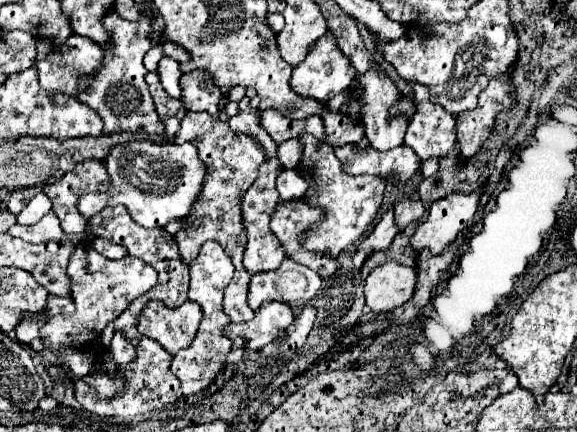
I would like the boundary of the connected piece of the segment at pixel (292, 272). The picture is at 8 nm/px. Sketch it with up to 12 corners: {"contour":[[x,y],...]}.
{"contour":[[284,259],[276,271],[256,273],[248,303],[306,307],[320,275]]}

